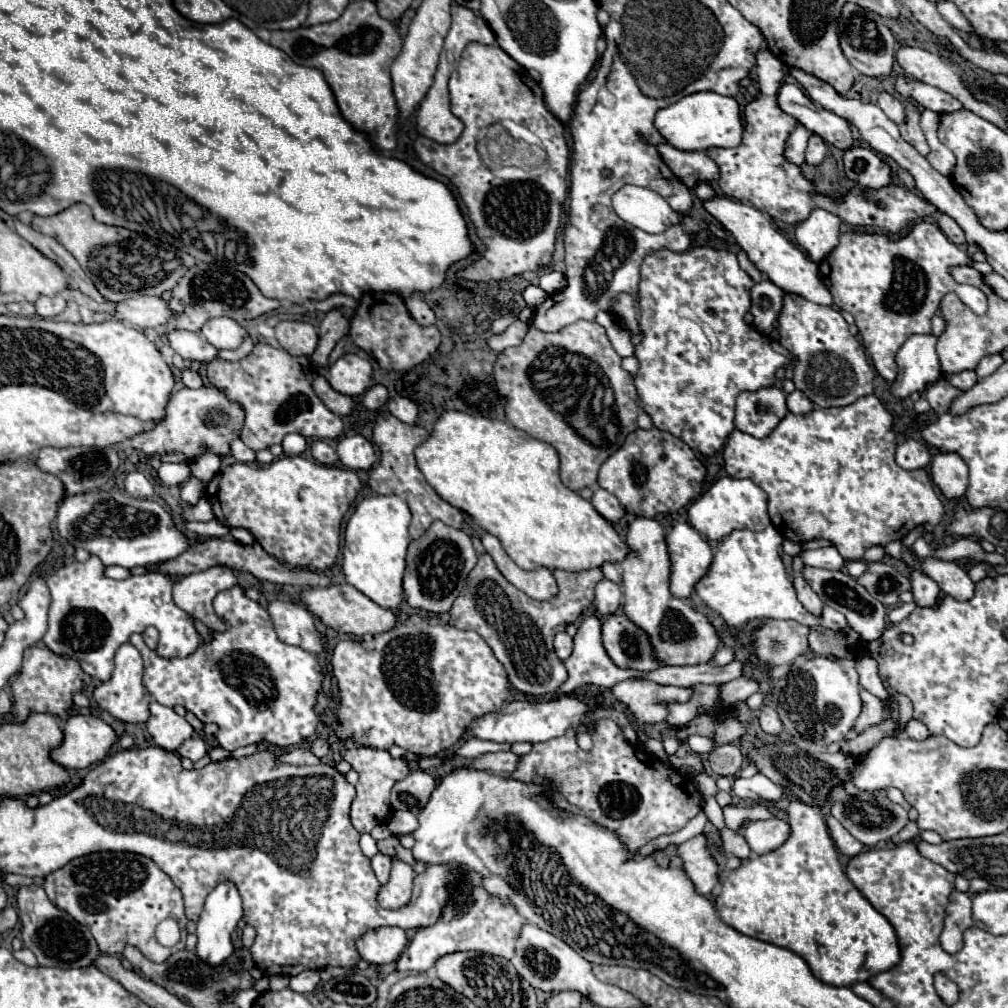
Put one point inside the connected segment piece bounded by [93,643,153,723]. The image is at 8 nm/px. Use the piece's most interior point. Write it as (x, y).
(124, 695)

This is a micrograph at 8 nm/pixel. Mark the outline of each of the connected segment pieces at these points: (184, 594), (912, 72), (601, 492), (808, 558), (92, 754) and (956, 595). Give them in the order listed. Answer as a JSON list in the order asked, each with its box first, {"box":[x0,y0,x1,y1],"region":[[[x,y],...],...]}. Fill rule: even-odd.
[{"box":[173,565,237,631],"region":[[[215,565],[207,571],[185,575],[173,585],[173,601],[191,617],[199,619],[213,631],[225,631],[225,623],[213,611],[213,599],[219,591],[231,589],[237,585],[233,569]]]},{"box":[895,45,1007,129],"region":[[[903,45],[903,47],[897,51],[895,57],[897,57],[897,63],[901,65],[901,69],[903,69],[905,75],[909,75],[909,77],[913,77],[913,79],[917,79],[917,81],[921,81],[921,83],[927,83],[927,85],[933,85],[933,87],[937,87],[937,89],[943,89],[943,91],[951,93],[955,99],[959,99],[959,101],[963,103],[963,107],[965,107],[967,111],[973,111],[975,115],[979,115],[979,117],[991,121],[991,123],[997,125],[999,129],[1007,129],[1005,119],[1001,117],[1001,113],[999,113],[997,109],[993,109],[989,103],[977,101],[977,99],[967,91],[967,87],[963,85],[961,75],[957,73],[957,67],[955,67],[953,63],[949,63],[945,57],[941,57],[941,55],[933,55],[933,53],[925,51],[925,49],[911,47],[911,45]]]},{"box":[591,489,625,523],"region":[[[597,489],[597,491],[593,493],[591,503],[593,503],[593,507],[597,509],[597,513],[599,513],[601,517],[605,517],[609,523],[617,523],[617,521],[623,519],[623,515],[625,515],[625,509],[623,509],[621,503],[617,501],[617,497],[611,495],[611,493],[605,491],[605,489]]]},{"box":[801,547,845,569],"region":[[[835,547],[809,549],[809,551],[803,551],[801,557],[803,557],[803,563],[811,567],[821,567],[821,569],[843,569],[845,567],[845,561]]]},{"box":[51,715,117,769],"region":[[[71,715],[63,733],[65,739],[51,757],[67,769],[87,769],[103,761],[117,743],[117,733],[93,715]]]},{"box":[923,559,975,601],"region":[[[923,559],[923,571],[939,583],[941,591],[957,601],[969,601],[975,595],[975,583],[957,563],[941,559]]]}]

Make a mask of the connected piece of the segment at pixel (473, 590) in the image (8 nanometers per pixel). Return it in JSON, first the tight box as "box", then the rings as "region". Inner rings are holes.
{"box":[449,553,601,697],"region":[[[485,553],[479,557],[475,569],[469,573],[467,577],[467,587],[461,591],[461,595],[455,599],[449,615],[451,615],[451,621],[457,629],[473,629],[477,631],[485,641],[487,645],[493,649],[495,657],[503,663],[509,679],[511,679],[511,685],[527,695],[535,695],[535,697],[541,697],[541,695],[549,695],[549,693],[555,693],[565,681],[567,681],[567,669],[563,665],[563,661],[555,655],[553,651],[553,637],[559,633],[559,631],[565,631],[565,627],[573,621],[577,621],[577,617],[581,615],[583,609],[587,609],[591,603],[593,603],[593,589],[597,585],[597,581],[601,579],[599,577],[601,571],[585,571],[583,573],[583,583],[577,583],[577,573],[567,573],[563,569],[553,569],[553,577],[559,585],[559,593],[555,597],[551,597],[549,601],[535,601],[531,597],[527,597],[523,591],[515,589],[497,569],[497,565],[493,563],[493,559]]]}

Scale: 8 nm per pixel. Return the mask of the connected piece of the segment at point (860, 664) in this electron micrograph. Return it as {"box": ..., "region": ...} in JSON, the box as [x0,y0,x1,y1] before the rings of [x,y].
{"box":[855,655,893,701],"region":[[[859,655],[855,659],[855,667],[859,673],[859,683],[863,689],[867,689],[869,693],[873,693],[875,697],[883,699],[883,701],[891,701],[893,697],[887,693],[887,689],[881,683],[879,671],[877,671],[877,661],[869,655]]]}

